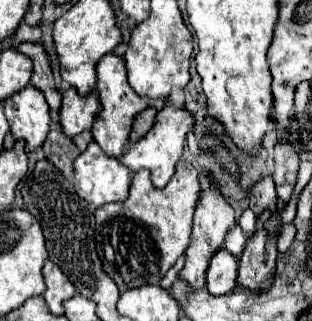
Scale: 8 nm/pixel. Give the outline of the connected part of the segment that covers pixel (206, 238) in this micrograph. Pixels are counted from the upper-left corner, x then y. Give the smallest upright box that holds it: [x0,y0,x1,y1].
[181,184,235,290]

